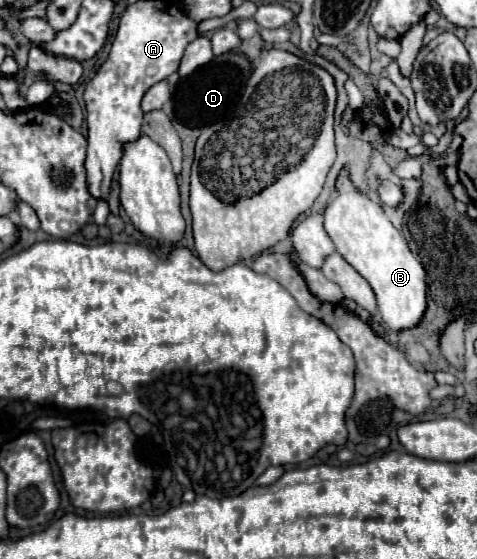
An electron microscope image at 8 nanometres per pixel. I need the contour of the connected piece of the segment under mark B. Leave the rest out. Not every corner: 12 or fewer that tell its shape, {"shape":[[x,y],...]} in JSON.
{"shape":[[341,168],[323,212],[391,330],[419,324],[425,270]]}

